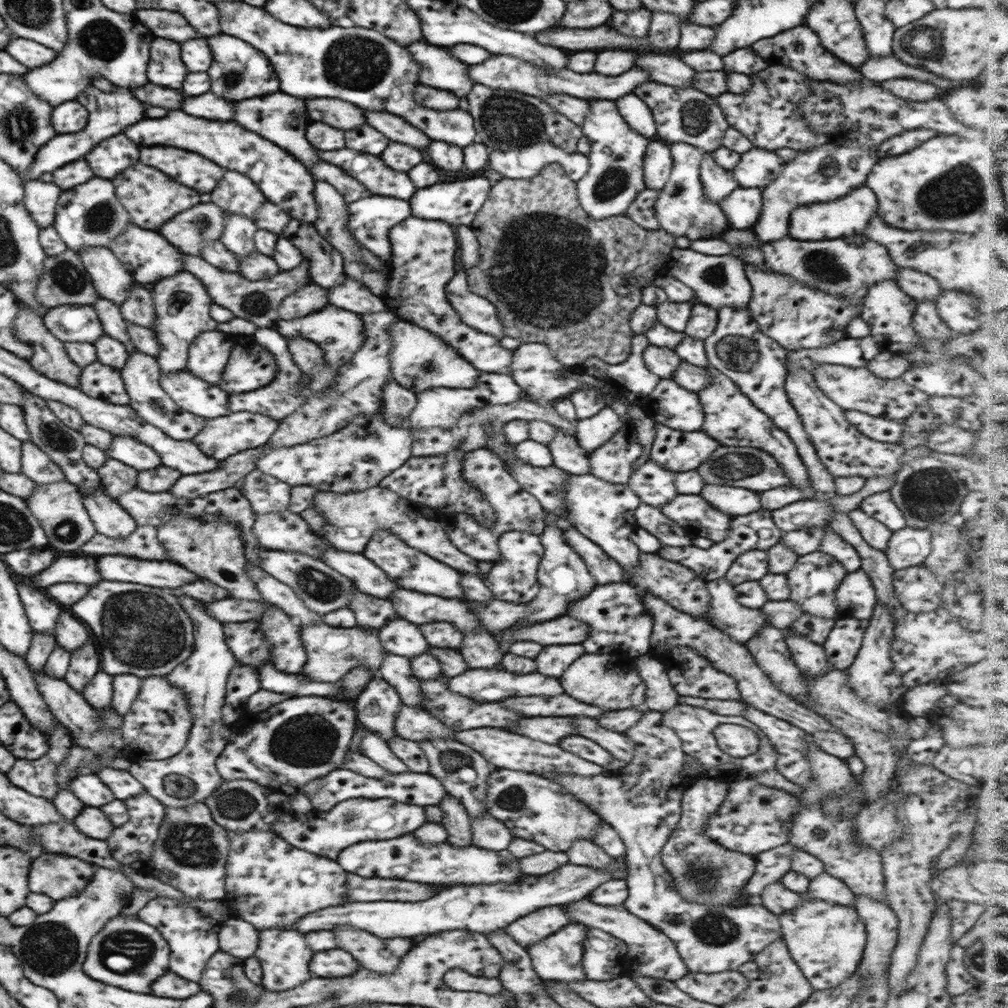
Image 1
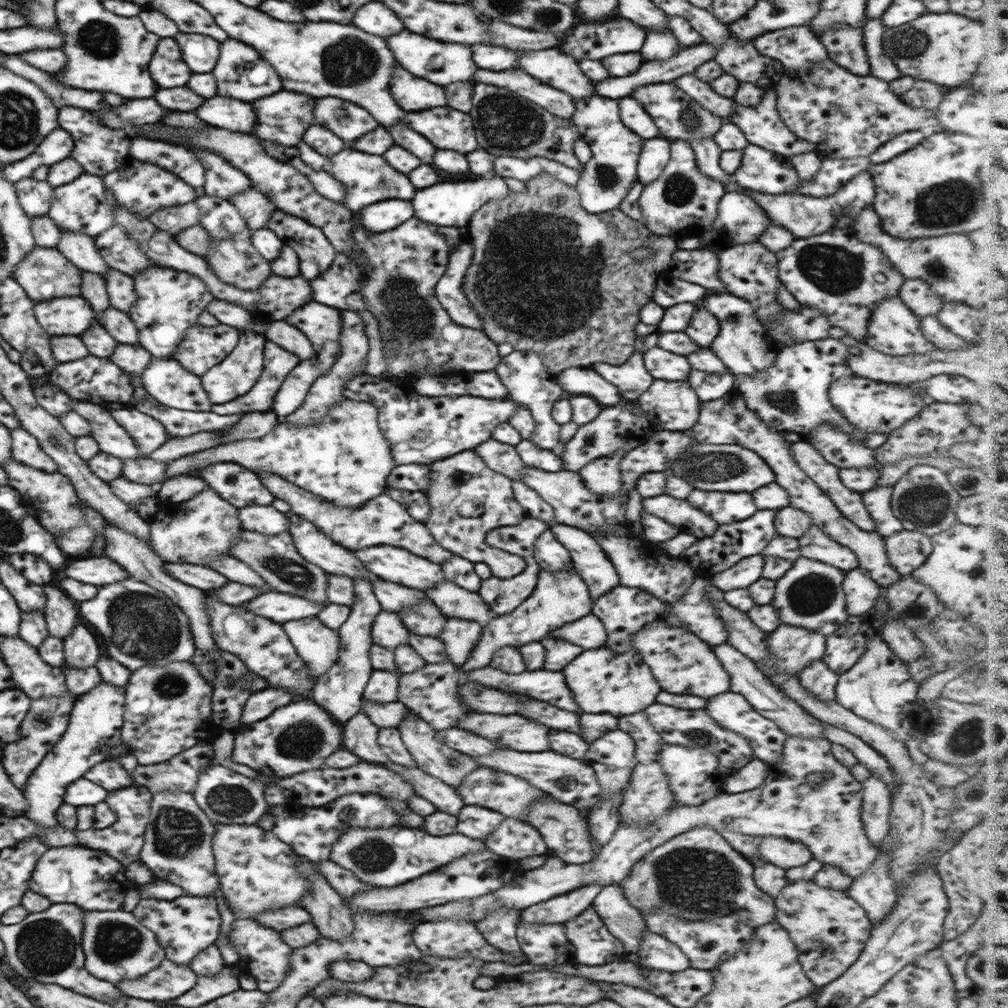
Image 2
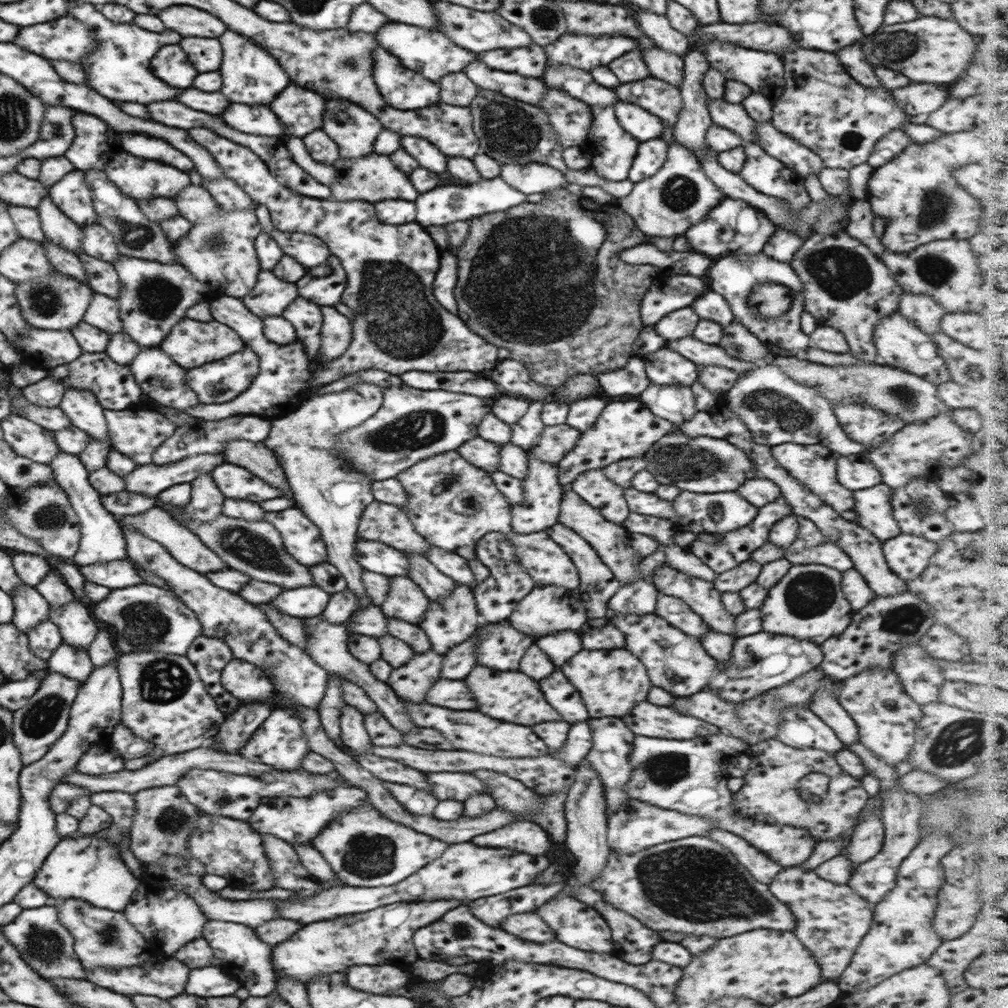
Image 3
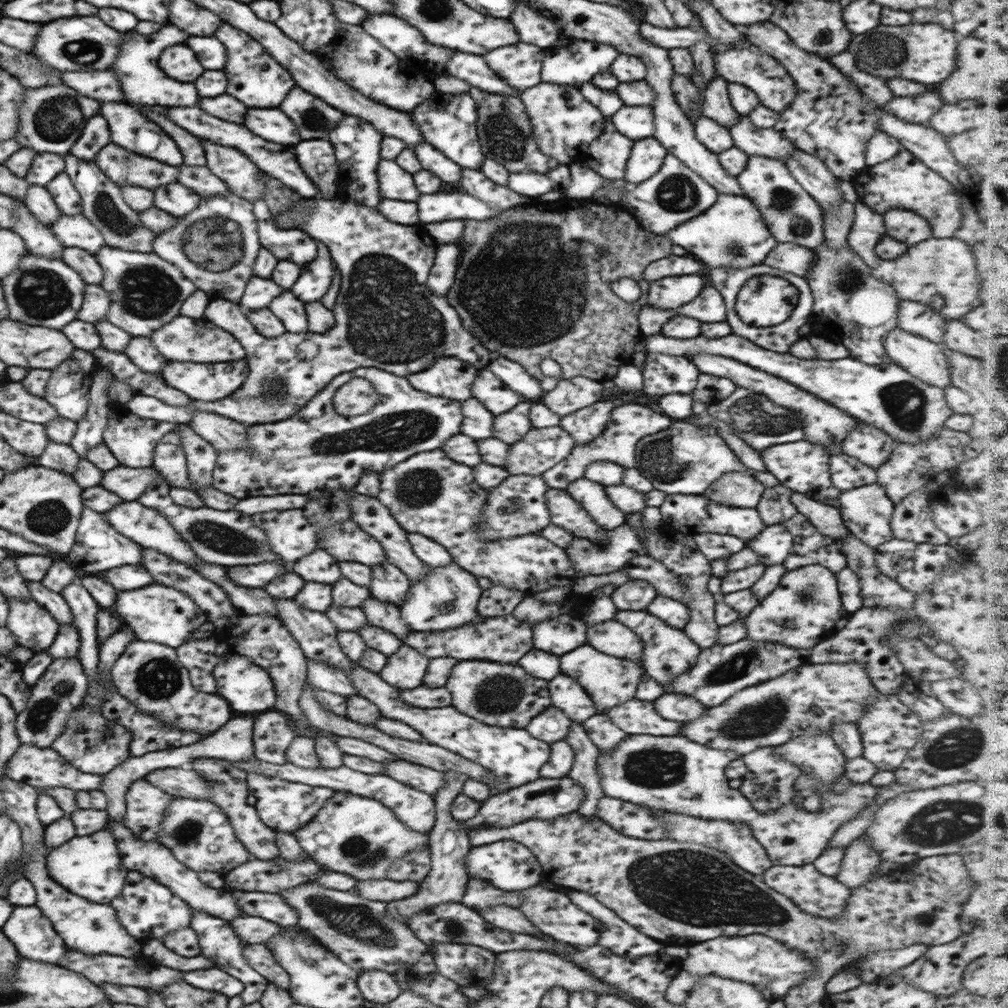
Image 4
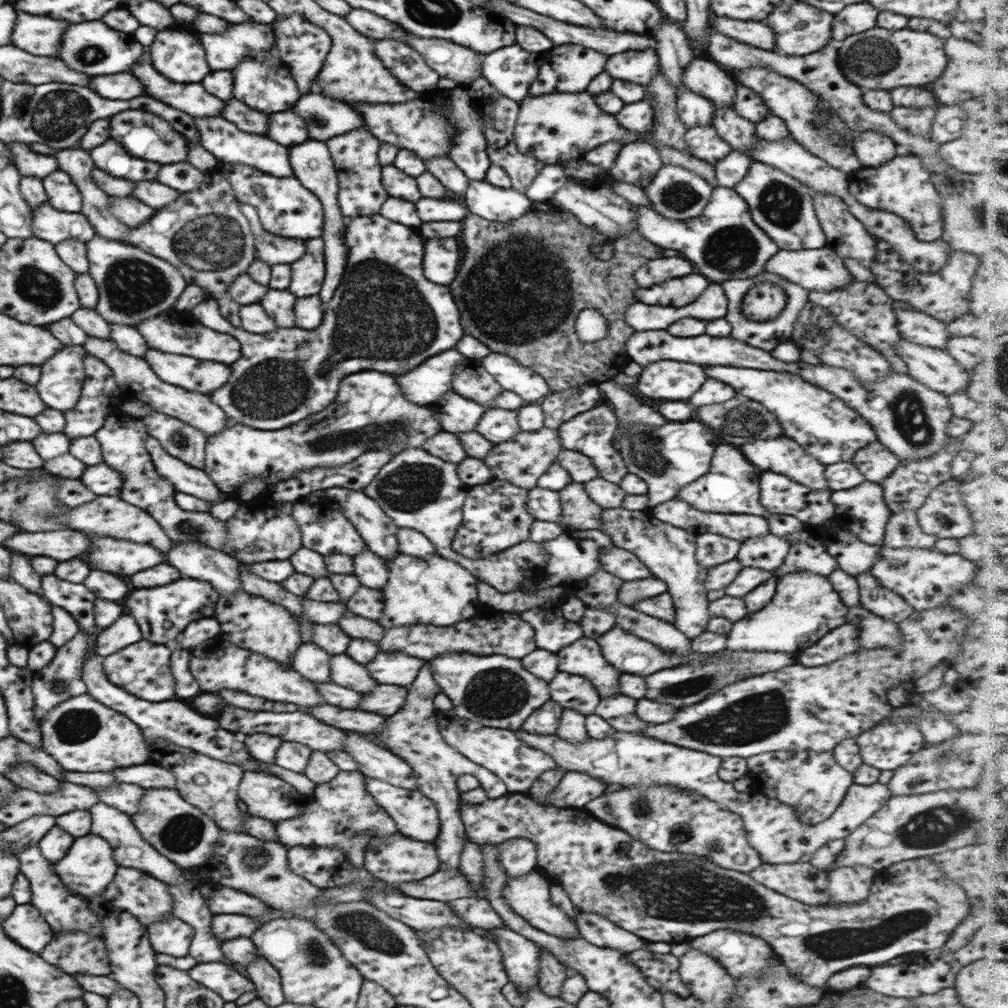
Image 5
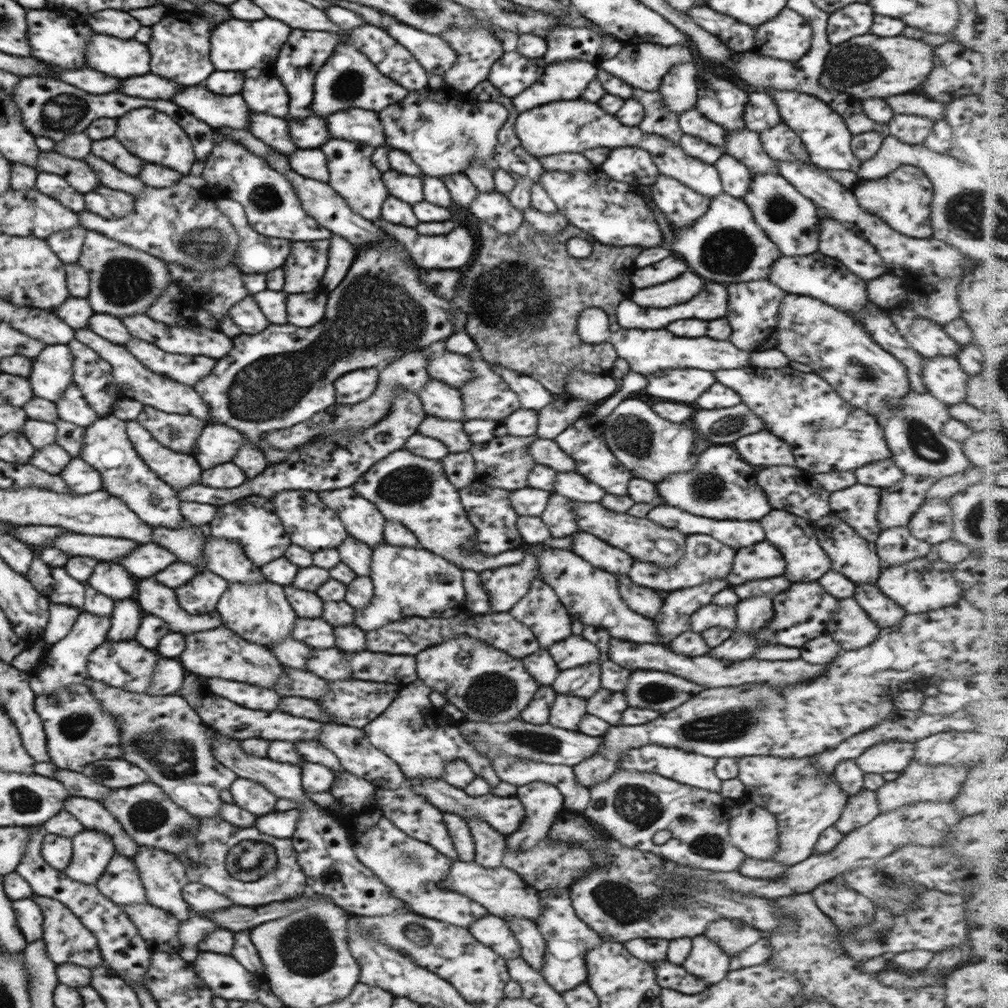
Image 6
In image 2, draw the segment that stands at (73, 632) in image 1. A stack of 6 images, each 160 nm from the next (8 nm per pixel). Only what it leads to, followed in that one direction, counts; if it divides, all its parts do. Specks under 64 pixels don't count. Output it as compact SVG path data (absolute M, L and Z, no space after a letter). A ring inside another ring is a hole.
M50 584L44 585L43 588L46 593L44 615L49 635L64 640L81 620L77 610L78 603Z

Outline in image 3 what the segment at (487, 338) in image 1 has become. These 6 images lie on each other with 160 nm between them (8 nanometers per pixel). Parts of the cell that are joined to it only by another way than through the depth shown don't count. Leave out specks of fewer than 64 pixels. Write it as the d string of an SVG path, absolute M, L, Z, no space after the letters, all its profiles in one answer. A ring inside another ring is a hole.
M194 128L194 140L202 146L210 146L208 152L214 157L224 176L237 182L257 205L264 205L269 210L274 228L284 233L302 232L314 235L328 245L331 254L340 259L342 268L346 271L346 290L342 292L342 304L353 310L355 318L351 320L353 327L347 349L338 358L323 363L319 354L318 357L311 357L300 340L287 345L269 341L264 336L261 318L245 307L243 299L220 295L209 303L213 319L236 331L245 346L249 346L259 356L260 373L244 392L228 402L196 403L190 408L182 409L181 412L201 418L202 421L219 421L236 415L256 415L272 420L286 416L291 408L300 405L302 399L309 397L309 390L313 384L325 385L336 382L350 374L364 372L370 368L394 375L402 375L410 370L487 373L500 361L496 346L476 336L456 313L444 308L433 295L433 280L440 266L443 248L437 239L430 238L430 234L420 224L414 222L400 226L382 224L378 220L374 204L368 204L363 200L315 199L293 193L268 171L267 165L252 150L230 140L224 140L222 136L206 128Z

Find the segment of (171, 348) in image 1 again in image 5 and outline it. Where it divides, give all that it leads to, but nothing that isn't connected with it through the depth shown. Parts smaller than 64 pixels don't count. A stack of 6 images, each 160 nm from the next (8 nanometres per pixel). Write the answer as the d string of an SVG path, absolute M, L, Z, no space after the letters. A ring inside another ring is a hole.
M94 236L88 244L89 275L98 289L95 311L108 323L136 327L143 320L159 317L174 306L182 291L188 286L181 272L169 262L144 252L133 245Z

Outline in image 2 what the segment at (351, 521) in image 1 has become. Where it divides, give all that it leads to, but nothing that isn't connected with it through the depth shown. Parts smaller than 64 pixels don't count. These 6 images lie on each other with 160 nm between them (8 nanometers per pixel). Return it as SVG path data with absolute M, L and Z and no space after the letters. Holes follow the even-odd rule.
M258 471L257 475L260 477L263 486L276 499L285 500L294 513L315 524L316 528L319 528L325 535L328 535L344 548L355 551L361 548L386 544L403 548L436 564L442 564L445 560L454 556L452 552L444 550L434 540L434 537L428 532L423 523L412 518L399 502L390 498L385 492L358 508L342 508L312 492L305 491L276 473Z

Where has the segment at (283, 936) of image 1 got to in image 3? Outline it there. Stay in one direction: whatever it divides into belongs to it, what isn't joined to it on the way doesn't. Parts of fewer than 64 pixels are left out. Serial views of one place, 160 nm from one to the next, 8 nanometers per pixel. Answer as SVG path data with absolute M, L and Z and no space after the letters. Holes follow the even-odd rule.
M212 920L204 925L203 937L208 941L214 956L220 958L220 967L236 977L236 979L241 982L241 986L248 989L249 996L268 996L273 990L275 990L276 968L273 966L273 945L266 944L259 940L252 927L233 922Z

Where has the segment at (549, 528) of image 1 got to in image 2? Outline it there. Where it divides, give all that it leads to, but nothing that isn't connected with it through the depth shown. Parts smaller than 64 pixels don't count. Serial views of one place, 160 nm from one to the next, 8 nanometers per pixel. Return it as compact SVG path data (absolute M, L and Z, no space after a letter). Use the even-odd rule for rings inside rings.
M571 568L570 571L554 572L540 570L534 592L515 610L492 620L492 624L483 627L482 636L480 636L476 648L472 650L466 663L458 666L458 669L466 673L484 668L500 648L504 648L504 646L519 648L521 645L542 640L548 637L553 630L562 628L566 623L572 623L591 614L593 602L590 599L588 588L588 584L582 581L582 577L576 573L574 568Z

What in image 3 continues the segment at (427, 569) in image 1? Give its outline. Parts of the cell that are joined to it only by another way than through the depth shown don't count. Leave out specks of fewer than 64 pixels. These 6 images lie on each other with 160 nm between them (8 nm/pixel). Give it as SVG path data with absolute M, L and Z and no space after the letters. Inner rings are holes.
M357 538L353 553L362 568L383 576L408 577L410 572L406 553L384 543Z

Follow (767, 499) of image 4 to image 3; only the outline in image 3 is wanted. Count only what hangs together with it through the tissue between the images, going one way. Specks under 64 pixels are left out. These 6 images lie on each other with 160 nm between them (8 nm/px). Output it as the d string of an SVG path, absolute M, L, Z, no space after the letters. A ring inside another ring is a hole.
M780 495L774 502L768 502L768 504L761 506L754 520L750 524L743 526L742 529L736 529L732 532L721 532L721 534L718 534L719 538L715 540L715 544L696 539L690 544L688 550L706 566L709 566L713 572L716 572L717 575L723 574L731 568L738 566L741 562L748 560L752 552L768 541L770 529L779 520L791 514L793 514L792 507L787 503L783 495Z

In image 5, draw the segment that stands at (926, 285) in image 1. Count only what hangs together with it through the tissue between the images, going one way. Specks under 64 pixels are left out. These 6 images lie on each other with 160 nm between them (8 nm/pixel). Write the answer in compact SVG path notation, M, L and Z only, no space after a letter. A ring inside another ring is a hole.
M905 301L893 304L901 338L914 344L945 350L950 337L947 323L916 310Z

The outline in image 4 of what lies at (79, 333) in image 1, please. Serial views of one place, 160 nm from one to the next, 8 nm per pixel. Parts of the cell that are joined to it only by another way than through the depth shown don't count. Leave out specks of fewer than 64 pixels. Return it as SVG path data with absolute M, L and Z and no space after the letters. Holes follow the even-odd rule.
M26 253L19 260L17 269L8 273L1 281L8 319L57 331L77 319L87 285L84 279L62 259L32 253Z

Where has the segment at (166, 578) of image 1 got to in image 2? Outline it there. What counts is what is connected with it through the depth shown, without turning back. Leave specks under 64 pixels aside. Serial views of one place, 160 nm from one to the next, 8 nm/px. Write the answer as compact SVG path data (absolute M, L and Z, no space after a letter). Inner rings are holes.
M165 563L165 570L168 576L176 578L184 584L194 586L206 591L214 591L228 584L228 580L222 574L215 572L210 567L194 563Z

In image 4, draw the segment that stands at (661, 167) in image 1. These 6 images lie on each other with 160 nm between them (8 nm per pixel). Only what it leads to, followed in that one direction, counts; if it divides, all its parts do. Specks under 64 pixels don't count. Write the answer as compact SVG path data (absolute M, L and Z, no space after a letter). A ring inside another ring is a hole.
M653 137L634 141L626 164L626 180L631 187L651 178L664 163L669 152Z

